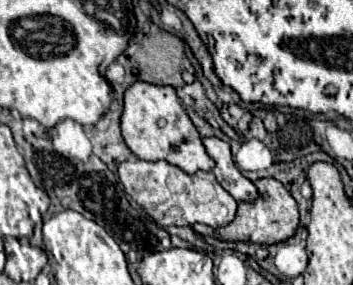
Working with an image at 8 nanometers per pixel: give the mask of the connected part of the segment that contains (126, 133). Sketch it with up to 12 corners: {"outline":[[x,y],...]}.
{"outline":[[134,82],[122,136],[142,160],[212,170],[172,86]]}

